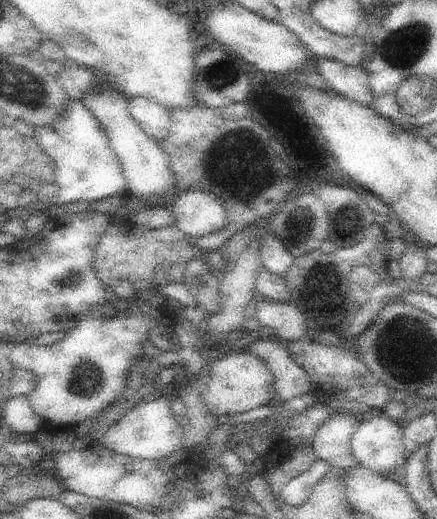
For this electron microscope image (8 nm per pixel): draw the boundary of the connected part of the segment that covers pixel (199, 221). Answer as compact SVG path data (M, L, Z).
M188 190L178 194L174 201L168 205L168 209L173 213L176 227L179 227L180 231L183 231L193 240L223 230L228 224L224 204L220 201L220 198L217 198L216 195L209 191Z

